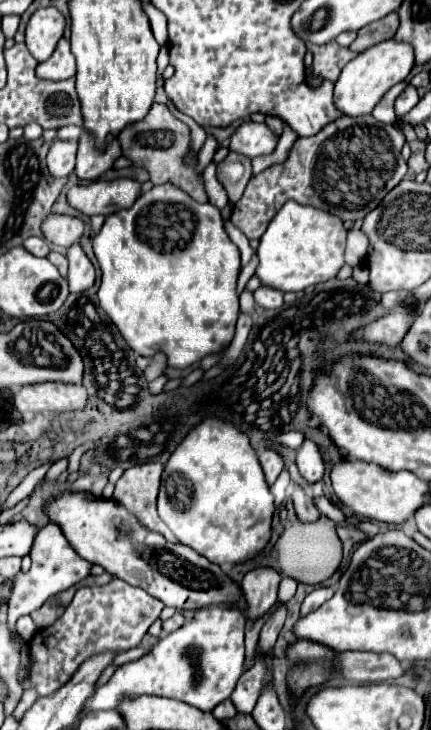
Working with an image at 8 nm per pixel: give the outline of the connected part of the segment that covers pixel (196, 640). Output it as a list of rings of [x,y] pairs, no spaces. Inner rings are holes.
[[[206,606],[200,608],[192,620],[188,620],[176,632],[160,638],[150,654],[136,662],[124,664],[110,678],[108,684],[96,690],[96,696],[88,700],[86,712],[114,710],[122,696],[164,696],[182,700],[202,712],[210,712],[216,704],[226,700],[242,674],[244,660],[244,626],[246,620],[236,608]]]

